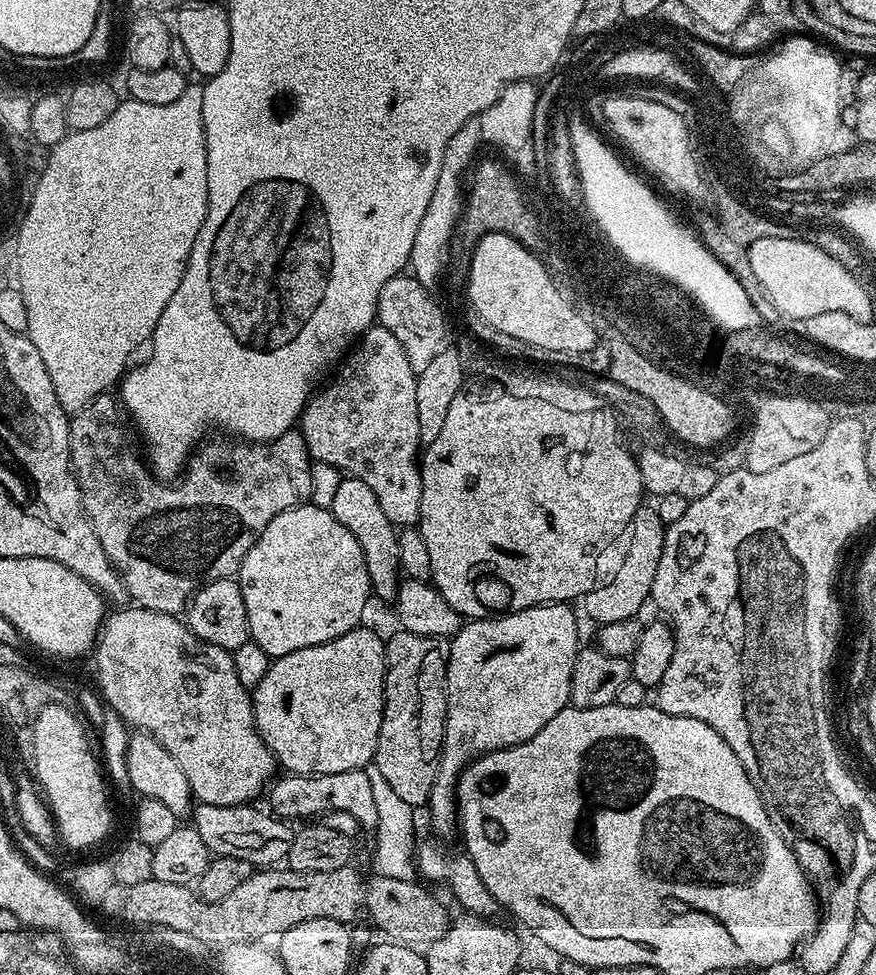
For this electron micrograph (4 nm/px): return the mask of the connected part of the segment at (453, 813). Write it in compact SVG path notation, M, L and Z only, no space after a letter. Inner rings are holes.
M567 603L539 604L521 612L506 612L491 618L472 618L451 637L447 649L448 709L444 719L444 745L440 747L440 766L436 781L428 796L426 811L432 819L432 828L440 836L455 833L458 828L458 777L472 761L486 752L509 748L526 742L570 704L570 678L574 674L576 653L582 647L576 616Z

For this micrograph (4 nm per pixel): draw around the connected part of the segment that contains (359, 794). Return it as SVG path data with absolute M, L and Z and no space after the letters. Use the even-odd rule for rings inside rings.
M363 770L359 772L343 772L342 774L326 774L325 776L284 774L271 781L266 792L267 796L269 804L267 804L267 807L277 817L288 822L296 822L299 816L320 818L323 817L325 812L344 810L354 814L354 817L360 823L361 829L372 830L376 827L374 790L370 790L370 778L366 778Z

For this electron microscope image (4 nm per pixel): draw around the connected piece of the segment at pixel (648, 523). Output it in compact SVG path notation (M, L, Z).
M648 502L641 503L638 510L634 510L634 518L628 524L632 527L632 556L624 564L620 576L616 576L616 584L608 584L608 588L600 588L600 592L590 589L582 598L584 612L593 620L596 626L610 622L622 622L639 617L640 607L649 603L654 574L658 574L658 558L662 558L664 545L664 529L666 525L662 518L658 518L658 510Z

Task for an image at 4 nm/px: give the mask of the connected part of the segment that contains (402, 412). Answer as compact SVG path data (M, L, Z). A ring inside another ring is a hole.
M373 326L360 337L355 347L351 349L350 355L339 365L338 371L340 373L324 389L321 387L309 399L299 418L298 430L304 435L308 455L313 461L328 463L353 480L366 482L366 486L374 490L382 511L386 513L386 518L390 518L392 524L419 525L422 478L418 457L421 455L422 445L418 430L416 398L418 374L410 366L410 358L406 358L406 350L402 350L402 342L398 342L398 338L390 334L390 330Z

